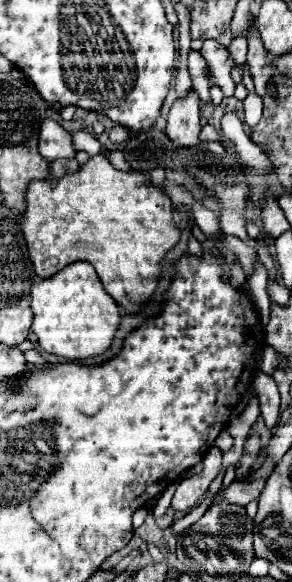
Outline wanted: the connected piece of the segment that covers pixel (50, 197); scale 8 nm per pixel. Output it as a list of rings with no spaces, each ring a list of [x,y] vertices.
[[[104,156],[90,158],[76,172],[64,174],[62,178],[32,180],[26,188],[24,202],[26,210],[18,214],[18,222],[22,226],[22,234],[36,274],[40,278],[48,278],[76,260],[92,262],[104,290],[110,292],[110,296],[130,312],[134,312],[130,308],[132,302],[140,304],[152,296],[156,280],[160,276],[160,260],[178,242],[180,236],[180,230],[172,218],[170,198],[162,190],[152,186],[144,172],[116,170]]]

